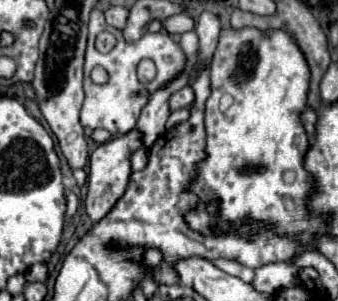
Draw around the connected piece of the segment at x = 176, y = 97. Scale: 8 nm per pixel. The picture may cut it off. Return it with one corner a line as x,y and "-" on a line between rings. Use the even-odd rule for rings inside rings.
185,86
169,98
169,108
171,108
171,112
175,112
179,108
187,108
191,102
193,102
193,90
191,90
191,86

